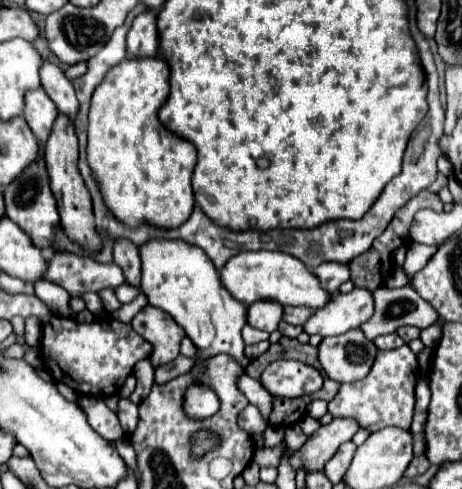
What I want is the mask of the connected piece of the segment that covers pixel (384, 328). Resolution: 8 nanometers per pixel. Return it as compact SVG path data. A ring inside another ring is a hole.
M409 284L403 288L381 286L373 292L373 298L375 314L361 326L369 340L381 334L391 334L399 326L427 328L437 320L437 312L429 306L429 302L421 300L421 296L413 292L413 286Z

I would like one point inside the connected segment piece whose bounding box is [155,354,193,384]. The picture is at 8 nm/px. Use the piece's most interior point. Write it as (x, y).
(180, 365)

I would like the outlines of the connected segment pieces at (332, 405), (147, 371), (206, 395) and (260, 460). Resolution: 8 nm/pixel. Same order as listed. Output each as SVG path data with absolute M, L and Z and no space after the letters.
M401 346L395 350L381 350L375 358L371 372L357 382L343 384L339 394L329 402L329 412L333 418L349 416L357 418L361 428L369 432L377 432L385 426L399 426L409 430L413 408L415 408L415 384L417 384L417 358L409 346Z
M149 358L139 361L133 374L137 378L137 385L129 399L135 404L140 404L148 396L154 384L154 369Z
M191 386L185 396L185 412L193 418L207 418L219 410L219 400L205 386Z
M285 442L275 448L261 448L255 452L253 462L257 462L259 466L279 466L279 458L282 457L285 448Z

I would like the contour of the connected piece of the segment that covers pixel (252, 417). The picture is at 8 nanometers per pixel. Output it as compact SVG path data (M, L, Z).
M249 404L241 414L239 414L239 426L247 430L251 436L261 434L267 428L267 420L261 416L259 408L255 404Z

